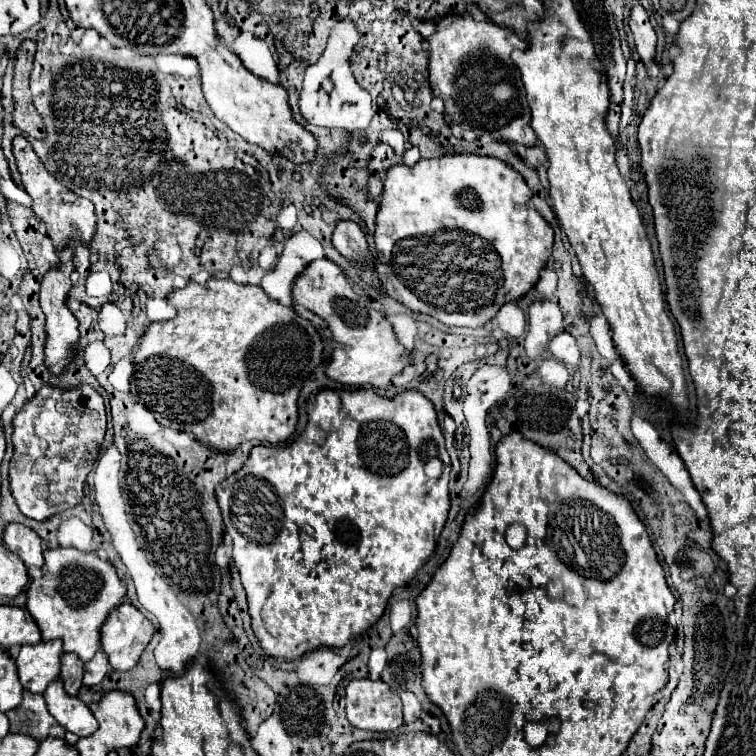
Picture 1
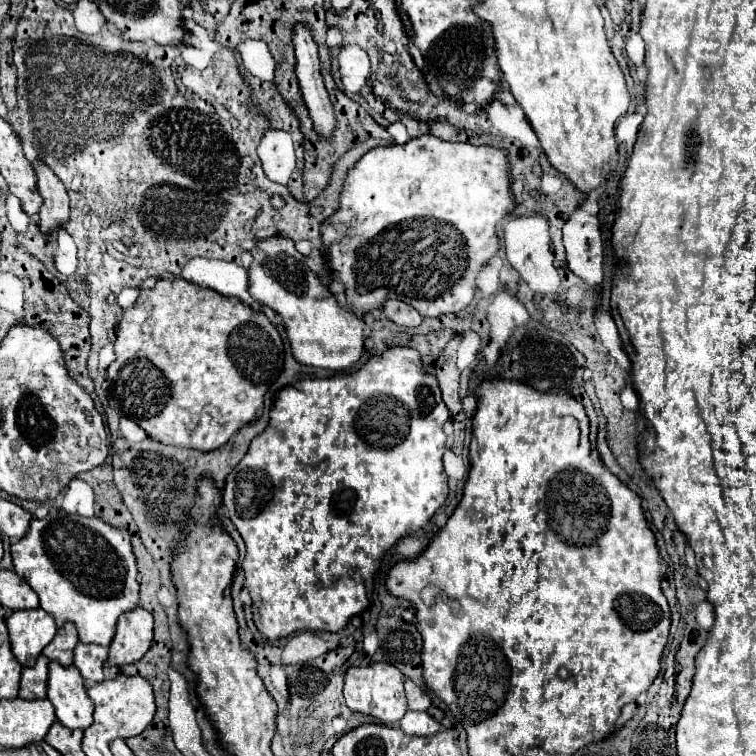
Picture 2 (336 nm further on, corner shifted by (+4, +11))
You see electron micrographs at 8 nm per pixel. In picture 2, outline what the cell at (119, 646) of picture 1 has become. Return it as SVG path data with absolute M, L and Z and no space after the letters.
M135 607L123 613L117 621L117 631L109 647L109 665L127 665L137 663L151 647L153 641L153 615L143 609Z

